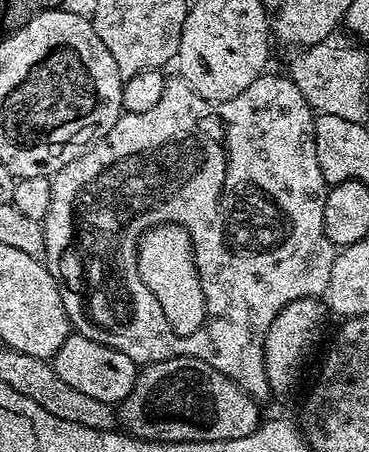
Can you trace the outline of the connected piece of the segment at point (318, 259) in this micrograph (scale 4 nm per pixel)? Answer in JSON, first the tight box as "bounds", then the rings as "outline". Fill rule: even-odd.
{"bounds":[41,73,337,401],"outline":[[[264,73],[249,85],[237,97],[229,101],[209,101],[201,97],[187,84],[182,77],[168,78],[165,82],[165,93],[161,93],[161,101],[153,105],[146,113],[124,113],[119,116],[117,125],[109,129],[109,133],[97,145],[89,149],[77,161],[69,161],[65,169],[61,169],[51,179],[53,201],[49,203],[49,213],[41,221],[45,237],[45,266],[47,272],[54,277],[61,293],[61,301],[65,305],[65,313],[72,328],[78,334],[89,337],[101,345],[109,345],[125,357],[129,357],[137,365],[169,361],[173,357],[188,355],[197,357],[213,369],[225,373],[242,391],[248,391],[251,398],[263,401],[272,394],[269,381],[266,379],[266,339],[274,319],[287,305],[301,298],[326,296],[329,277],[333,273],[333,261],[337,254],[334,243],[325,235],[325,197],[329,184],[321,173],[321,165],[317,165],[317,141],[315,140],[316,112],[305,101],[301,89],[286,74],[270,75]],[[163,223],[175,223],[184,227],[192,241],[192,253],[195,255],[197,273],[204,289],[207,302],[207,317],[203,327],[191,336],[179,336],[173,331],[162,312],[157,298],[149,291],[138,272],[139,241],[151,227]]]}

